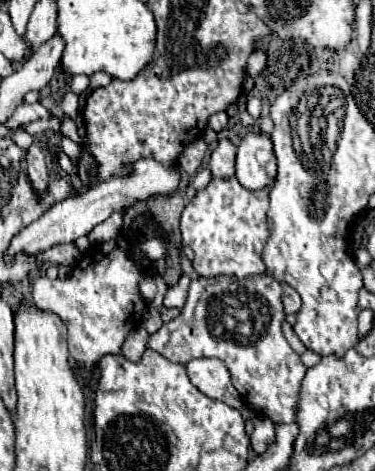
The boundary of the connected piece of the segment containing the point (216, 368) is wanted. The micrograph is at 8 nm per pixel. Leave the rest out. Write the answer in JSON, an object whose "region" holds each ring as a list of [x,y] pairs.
{"region":[[[194,359],[186,365],[190,381],[210,399],[222,401],[234,409],[242,407],[242,399],[230,381],[230,373],[218,359]]]}

